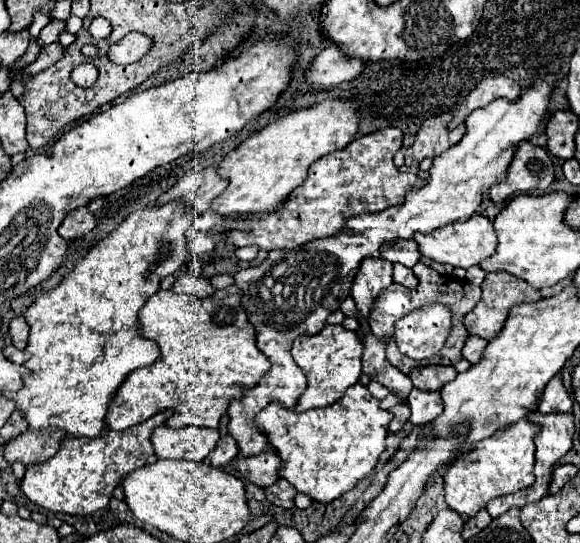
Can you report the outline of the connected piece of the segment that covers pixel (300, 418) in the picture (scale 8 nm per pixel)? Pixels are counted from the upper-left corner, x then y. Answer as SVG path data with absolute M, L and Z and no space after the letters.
M357 383L333 405L303 413L273 401L255 417L255 421L283 459L281 477L299 493L321 503L331 503L355 487L355 483L367 477L377 465L379 455L385 451L391 411L381 409L381 401L375 399L365 385Z

